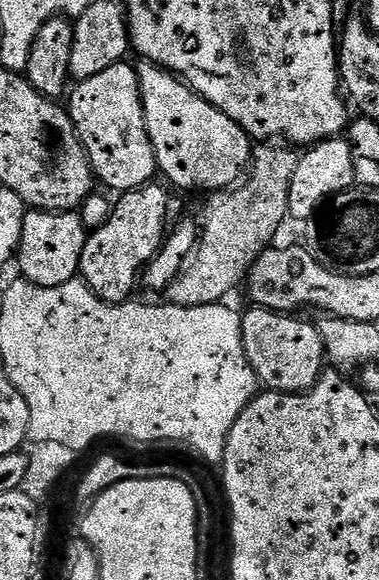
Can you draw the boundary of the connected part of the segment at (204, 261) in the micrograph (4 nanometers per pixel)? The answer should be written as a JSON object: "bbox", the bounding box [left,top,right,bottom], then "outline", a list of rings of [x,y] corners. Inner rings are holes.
{"bbox":[165,145,299,307],"outline":[[[258,145],[253,148],[248,174],[245,178],[225,191],[213,192],[207,198],[210,200],[206,203],[206,220],[201,220],[198,243],[192,254],[184,261],[178,276],[166,286],[165,302],[181,307],[212,305],[220,303],[229,290],[236,290],[243,286],[252,265],[277,240],[274,238],[277,237],[282,222],[287,222],[290,213],[288,185],[292,181],[292,173],[296,173],[299,158],[299,152],[290,145]]]}

